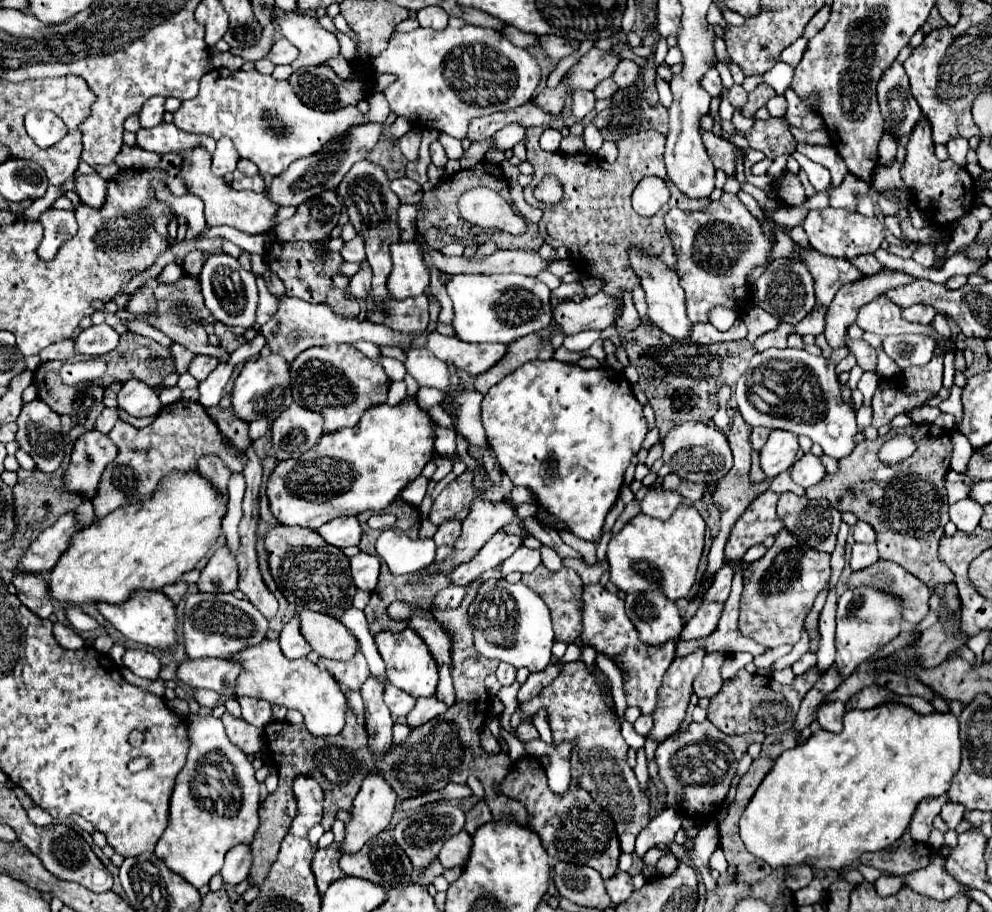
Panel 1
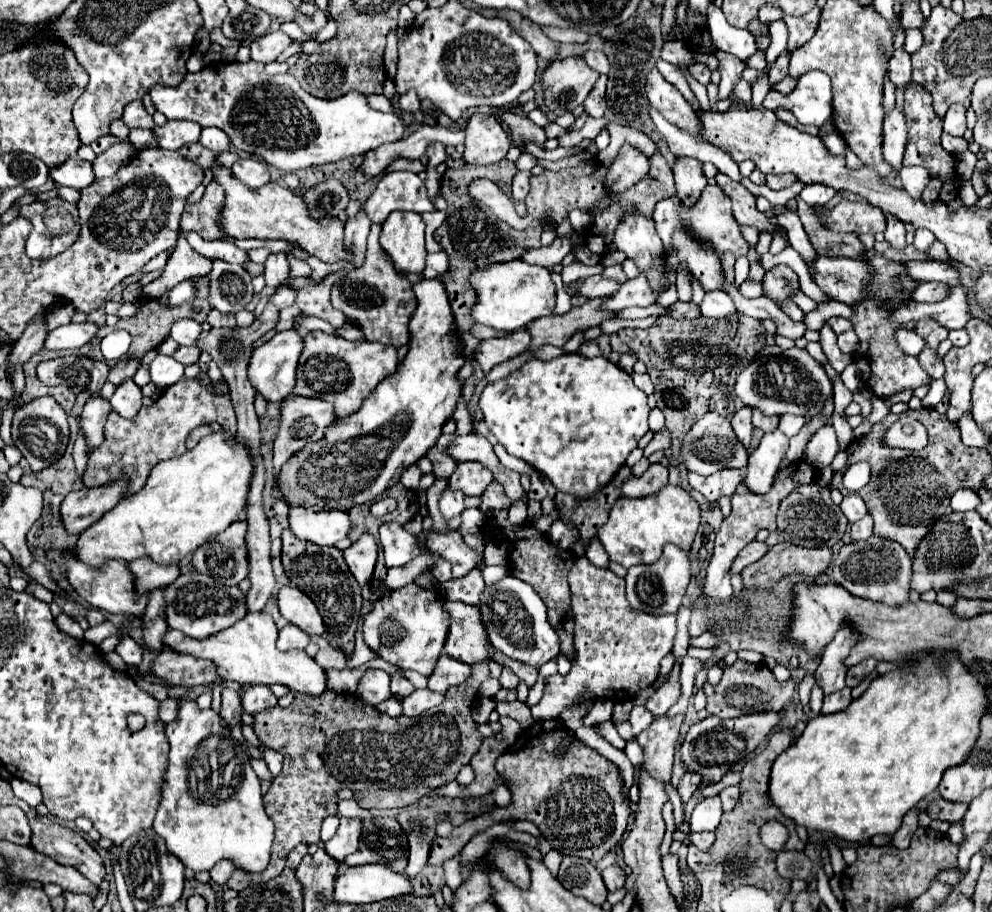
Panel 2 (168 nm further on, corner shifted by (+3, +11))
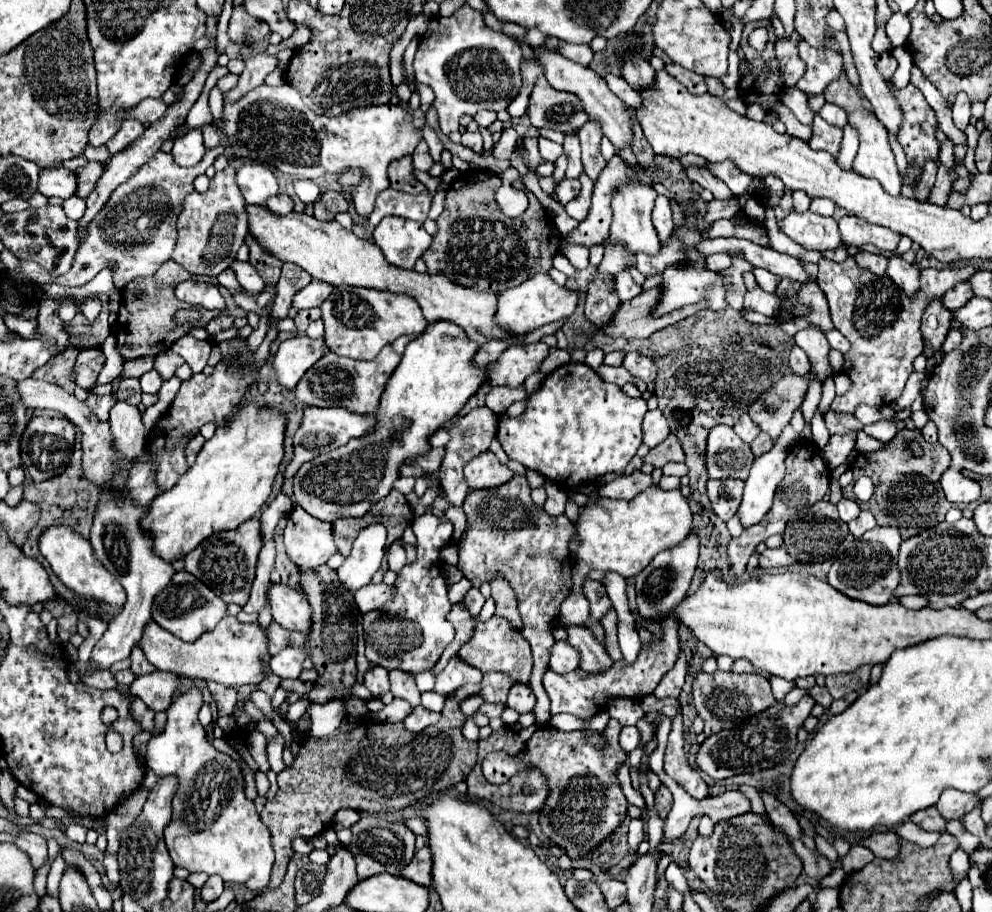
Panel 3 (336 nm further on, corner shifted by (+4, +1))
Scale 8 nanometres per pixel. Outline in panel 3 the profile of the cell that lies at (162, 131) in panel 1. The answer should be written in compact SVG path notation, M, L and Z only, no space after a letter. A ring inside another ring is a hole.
M199 128L187 132L185 136L173 142L171 156L179 166L193 166L203 158L203 154L205 154L205 146L203 146L203 136Z

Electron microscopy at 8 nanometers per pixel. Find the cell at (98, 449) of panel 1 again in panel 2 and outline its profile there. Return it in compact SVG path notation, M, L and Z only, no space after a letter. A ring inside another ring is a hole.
M100 394L92 396L84 404L84 410L82 410L82 428L86 432L88 448L94 448L94 446L102 444L102 440L104 440L104 424L106 424L106 418L108 418L110 412L112 412L110 402L104 400Z

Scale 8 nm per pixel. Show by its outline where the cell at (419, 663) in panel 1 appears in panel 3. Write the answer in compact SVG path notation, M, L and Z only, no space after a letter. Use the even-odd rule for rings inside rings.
M427 512L413 520L413 532L417 536L415 564L405 566L397 574L397 594L393 600L389 600L381 610L363 616L367 660L387 670L403 670L407 674L433 672L433 666L455 636L455 630L447 620L451 602L447 598L447 584L441 576L439 562L439 550L451 540L453 526L445 516L437 518Z

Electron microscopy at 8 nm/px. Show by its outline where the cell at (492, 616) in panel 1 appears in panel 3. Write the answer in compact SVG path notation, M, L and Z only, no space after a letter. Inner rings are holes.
M557 640L549 650L549 670L555 670L557 674L567 674L577 666L579 666L579 654L573 650L573 646L569 646L569 642Z

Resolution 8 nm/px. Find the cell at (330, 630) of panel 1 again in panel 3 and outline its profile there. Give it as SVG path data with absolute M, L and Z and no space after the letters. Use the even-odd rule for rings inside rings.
M277 584L269 586L267 590L273 620L289 630L289 632L301 632L309 634L311 630L311 606L301 590L293 590L289 586Z

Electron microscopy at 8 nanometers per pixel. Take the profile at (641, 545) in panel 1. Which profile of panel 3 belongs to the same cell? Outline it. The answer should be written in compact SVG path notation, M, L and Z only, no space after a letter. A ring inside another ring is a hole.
M651 486L649 490L641 492L633 500L611 500L611 498L589 500L581 508L581 514L579 514L579 520L577 520L577 532L581 536L581 546L579 546L576 564L572 570L573 586L571 587L571 594L561 604L561 618L559 618L561 624L565 628L569 628L569 626L585 626L583 622L589 620L589 602L585 598L582 589L589 570L593 570L593 568L597 568L597 570L613 570L613 572L621 574L623 578L631 578L631 576L639 574L653 560L655 554L681 544L689 536L691 528L693 528L693 516L691 516L687 500L681 496L679 490L665 492L659 486Z

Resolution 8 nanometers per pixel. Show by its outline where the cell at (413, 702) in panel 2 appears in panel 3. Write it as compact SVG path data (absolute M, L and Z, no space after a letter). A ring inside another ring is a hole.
M417 706L417 708L413 708L413 712L403 720L403 724L405 724L405 728L407 728L409 732L421 732L423 728L437 724L439 718L441 718L439 712L431 712L431 710L423 708L423 706Z

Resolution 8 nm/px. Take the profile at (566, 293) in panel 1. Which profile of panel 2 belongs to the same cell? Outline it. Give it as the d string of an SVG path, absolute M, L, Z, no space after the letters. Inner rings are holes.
M590 276L586 278L584 284L576 284L572 282L570 286L578 288L578 294L586 296L586 298L600 298L600 296L610 296L610 292L614 292L614 288L618 288L618 282L608 280L604 276Z

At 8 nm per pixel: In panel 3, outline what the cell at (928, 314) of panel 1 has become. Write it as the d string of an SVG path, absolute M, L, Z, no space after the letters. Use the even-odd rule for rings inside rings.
M961 282L957 286L953 286L951 290L947 290L943 296L941 296L941 304L947 308L947 310L957 310L961 306L965 306L965 302L973 298L973 292L969 290L969 284Z

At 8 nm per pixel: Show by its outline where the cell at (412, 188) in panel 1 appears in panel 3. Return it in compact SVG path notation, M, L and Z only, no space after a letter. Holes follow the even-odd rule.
M387 188L377 196L375 210L369 216L369 224L377 226L385 216L401 216L415 222L423 222L427 218L429 206L431 206L431 198L427 192L413 196L413 194Z

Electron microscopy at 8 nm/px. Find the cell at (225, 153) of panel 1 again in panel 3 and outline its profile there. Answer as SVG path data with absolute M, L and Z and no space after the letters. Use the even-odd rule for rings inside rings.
M203 126L203 138L205 138L205 148L213 150L221 142L221 134L215 126Z

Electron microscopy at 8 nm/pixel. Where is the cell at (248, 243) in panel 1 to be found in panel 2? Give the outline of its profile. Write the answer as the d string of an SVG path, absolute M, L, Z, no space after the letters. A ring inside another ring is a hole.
M166 250L162 253L160 253L157 257L153 258L147 264L145 264L140 269L140 272L142 274L146 274L146 273L152 272L154 270L163 268L166 265L166 263L165 263L166 260L170 257L171 254L172 254L171 250Z

